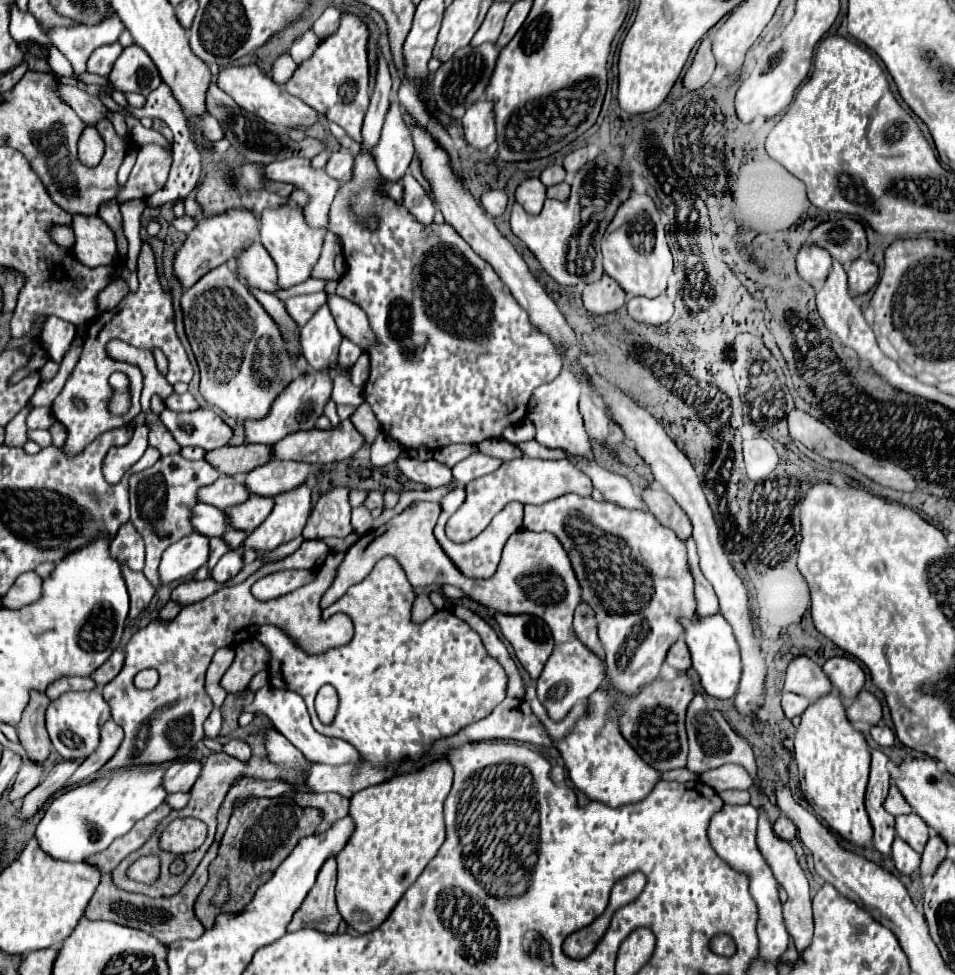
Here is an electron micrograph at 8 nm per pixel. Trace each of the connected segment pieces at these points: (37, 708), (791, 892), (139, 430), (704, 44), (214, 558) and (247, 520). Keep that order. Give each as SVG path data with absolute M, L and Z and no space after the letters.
M34 692L24 714L22 714L22 720L18 724L20 744L24 746L28 756L36 762L44 762L50 754L50 748L52 748L46 726L44 726L46 708L50 706L50 702L52 700L46 694Z
M764 808L758 810L758 830L756 830L756 842L758 842L758 850L760 854L764 856L764 860L768 862L768 866L772 868L776 880L784 886L784 890L788 892L788 900L784 902L784 922L786 922L786 928L790 932L790 936L794 938L794 944L798 950L806 948L812 940L812 930L814 930L814 924L812 924L812 906L810 906L810 892L808 892L808 880L796 860L796 854L792 850L792 846L780 838L776 838L774 830L772 830L772 822L766 814Z
M136 426L134 434L128 444L124 446L112 446L104 458L104 478L108 484L116 484L122 480L120 466L130 468L146 450L148 446L148 426Z
M704 38L696 50L696 56L694 56L688 72L684 74L684 80L682 80L684 90L692 92L692 90L702 88L710 80L714 68L716 68L716 62L710 52L710 38Z
M212 538L210 540L210 560L208 560L208 568L214 568L214 564L226 554L230 546L222 540L222 538Z
M258 494L250 496L248 502L242 502L240 506L226 510L230 526L244 532L256 530L256 526L260 526L260 522L264 522L264 518L268 518L270 512L272 512L272 498L262 498Z

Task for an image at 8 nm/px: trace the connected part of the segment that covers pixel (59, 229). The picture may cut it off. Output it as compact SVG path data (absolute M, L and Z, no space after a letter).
M52 226L52 230L48 234L56 242L56 246L60 246L60 250L72 250L74 232L70 226Z

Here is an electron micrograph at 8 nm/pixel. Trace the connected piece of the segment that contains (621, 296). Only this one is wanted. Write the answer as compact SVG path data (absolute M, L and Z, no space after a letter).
M604 274L602 280L588 284L584 288L582 300L592 314L610 314L620 310L626 304L626 294L624 290L620 290L620 286L612 278Z

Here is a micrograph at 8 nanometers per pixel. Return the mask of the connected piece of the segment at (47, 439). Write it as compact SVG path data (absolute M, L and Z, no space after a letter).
M30 430L28 438L34 440L34 442L38 442L42 448L46 448L46 446L52 444L52 436L50 436L48 430Z

